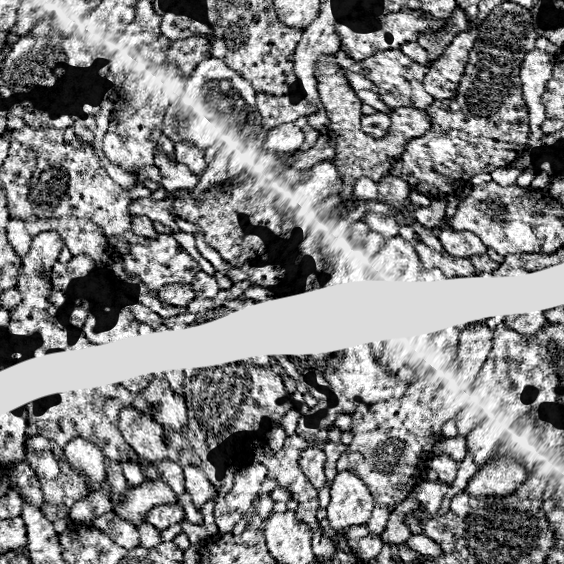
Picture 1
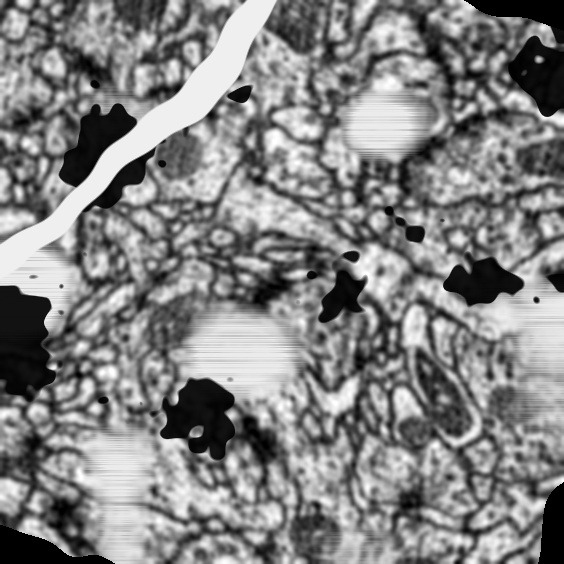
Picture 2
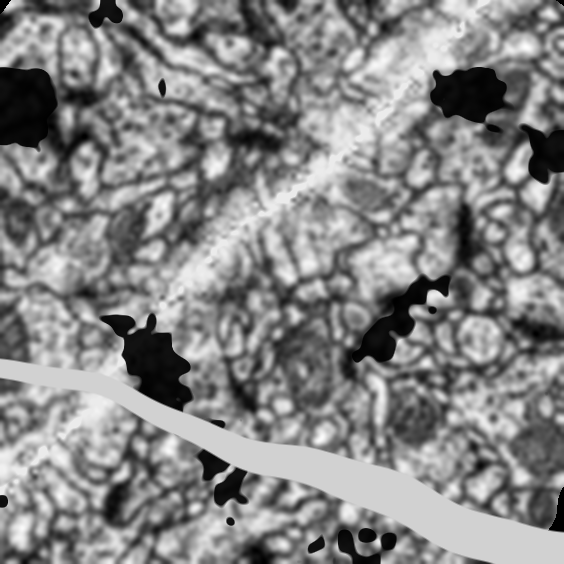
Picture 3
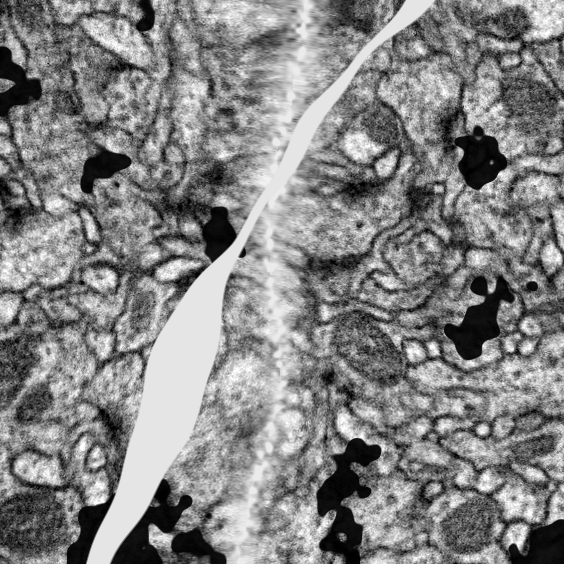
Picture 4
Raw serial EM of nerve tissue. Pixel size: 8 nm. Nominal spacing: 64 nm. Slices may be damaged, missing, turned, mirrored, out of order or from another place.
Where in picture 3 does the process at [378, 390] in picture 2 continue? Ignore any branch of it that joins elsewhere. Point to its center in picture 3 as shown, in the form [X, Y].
[154, 251]

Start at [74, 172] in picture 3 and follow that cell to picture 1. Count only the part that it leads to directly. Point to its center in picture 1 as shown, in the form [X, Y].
[188, 53]

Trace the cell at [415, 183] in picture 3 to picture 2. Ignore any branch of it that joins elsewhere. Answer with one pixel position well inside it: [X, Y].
[301, 121]

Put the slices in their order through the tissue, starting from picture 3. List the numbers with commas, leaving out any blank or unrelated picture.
3, 4, 1, 2

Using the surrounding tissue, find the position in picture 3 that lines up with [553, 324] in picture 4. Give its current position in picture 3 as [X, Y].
[156, 518]

